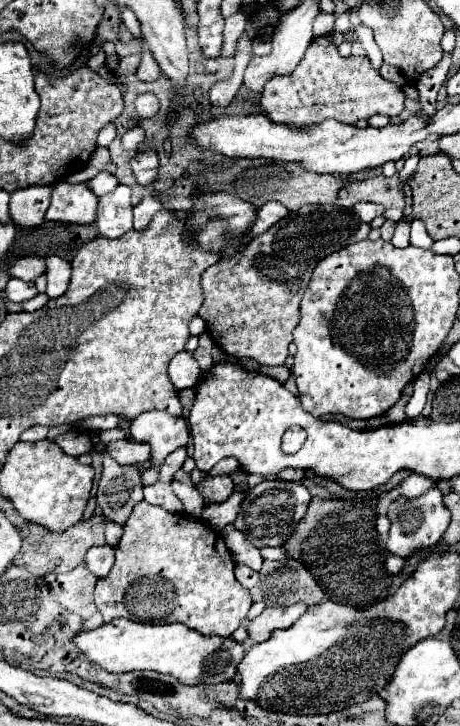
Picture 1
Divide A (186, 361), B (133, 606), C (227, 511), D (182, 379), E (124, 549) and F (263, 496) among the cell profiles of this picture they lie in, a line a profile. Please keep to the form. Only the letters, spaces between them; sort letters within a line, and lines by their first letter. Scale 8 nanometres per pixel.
A D
B E
C
F

